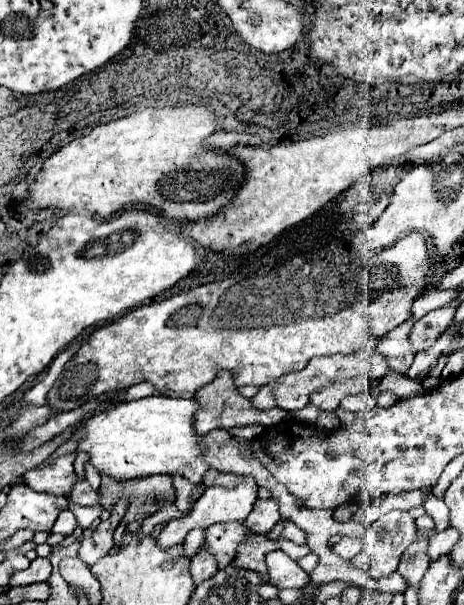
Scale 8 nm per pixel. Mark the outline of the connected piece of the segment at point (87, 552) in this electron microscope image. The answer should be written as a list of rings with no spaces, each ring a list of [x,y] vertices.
[[[120,501],[120,503],[116,505],[116,509],[112,511],[110,519],[100,521],[98,527],[94,529],[94,533],[92,533],[90,537],[84,537],[84,539],[82,539],[78,557],[80,557],[84,563],[88,563],[88,565],[92,567],[96,561],[100,561],[104,555],[108,555],[110,547],[114,545],[114,541],[112,541],[114,529],[120,525],[120,519],[122,519],[124,511],[126,511],[126,505]]]

